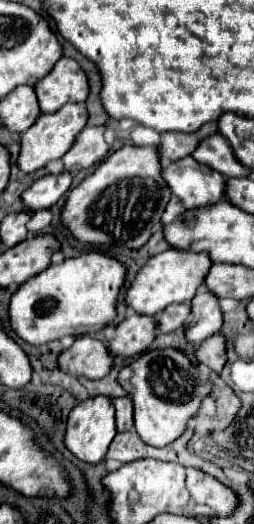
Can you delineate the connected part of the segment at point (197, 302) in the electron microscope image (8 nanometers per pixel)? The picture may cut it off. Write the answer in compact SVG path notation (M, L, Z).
M199 287L195 293L195 299L191 301L191 319L185 325L185 337L189 343L199 345L207 337L215 335L223 325L221 309L217 305L217 299L213 297L207 287Z

